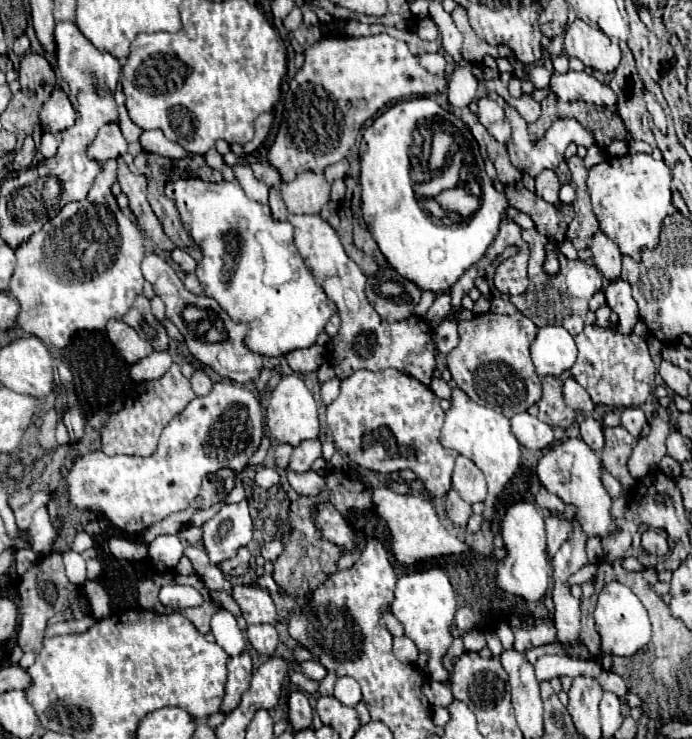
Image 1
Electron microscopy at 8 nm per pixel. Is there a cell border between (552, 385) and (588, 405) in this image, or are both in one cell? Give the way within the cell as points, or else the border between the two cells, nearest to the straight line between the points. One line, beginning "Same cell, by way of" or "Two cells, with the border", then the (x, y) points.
Two cells, with the border (565, 376), (565, 382), (562, 390), (565, 403), (568, 406), (570, 406), (570, 408), (573, 408), (575, 411), (579, 413)

